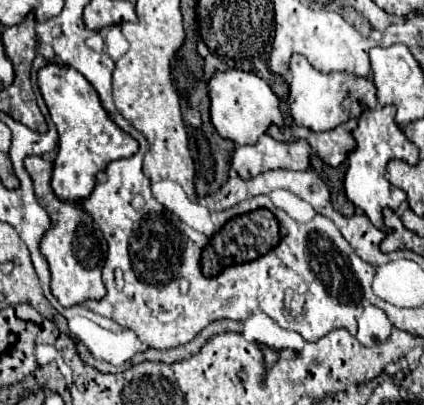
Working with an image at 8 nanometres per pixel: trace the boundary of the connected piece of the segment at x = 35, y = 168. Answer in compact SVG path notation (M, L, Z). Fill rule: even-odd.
M29 155L25 159L25 169L29 173L29 177L33 179L33 187L35 187L35 195L39 199L39 203L47 209L49 217L51 217L51 229L45 233L45 239L41 241L41 253L45 255L49 267L51 267L51 291L57 297L57 301L63 307L71 307L71 305L81 305L89 299L103 299L107 289L101 281L101 269L107 257L107 241L101 233L101 229L97 227L97 223L93 221L93 217L79 205L73 201L63 201L57 199L49 181L51 181L51 171L53 165L51 161L47 161L45 157L37 157L37 155Z

